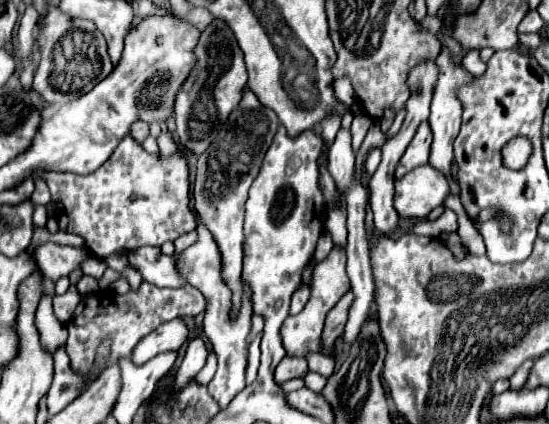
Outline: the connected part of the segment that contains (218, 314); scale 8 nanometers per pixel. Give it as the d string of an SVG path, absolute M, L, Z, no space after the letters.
M202 222L196 226L196 232L198 232L198 240L186 252L182 252L180 258L188 258L188 266L192 266L188 274L188 284L198 288L206 296L204 334L210 340L214 354L218 356L218 370L212 382L207 385L208 394L220 404L220 408L226 408L232 402L232 398L246 386L244 372L248 364L248 336L252 328L252 290L242 280L242 304L234 320L230 316L232 314L232 290L228 290L228 284L222 278L222 256L220 256L218 244Z

